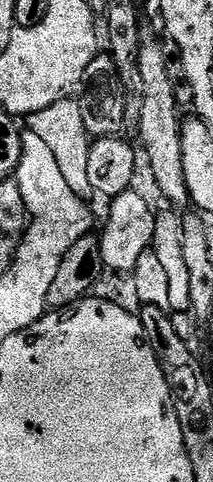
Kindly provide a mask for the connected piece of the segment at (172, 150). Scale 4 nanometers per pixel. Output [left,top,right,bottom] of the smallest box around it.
[139,32,190,208]

